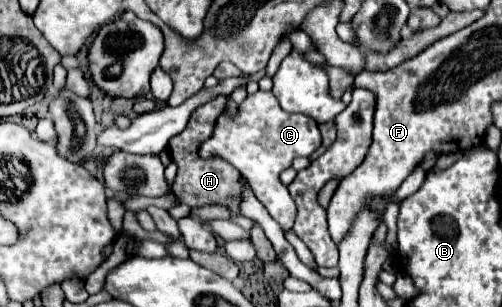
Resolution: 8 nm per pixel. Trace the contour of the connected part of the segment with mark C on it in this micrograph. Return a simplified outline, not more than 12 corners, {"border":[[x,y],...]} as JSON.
{"border":[[272,92],[222,112],[200,158],[250,184],[280,228],[296,206],[280,172],[322,144],[314,118]]}

